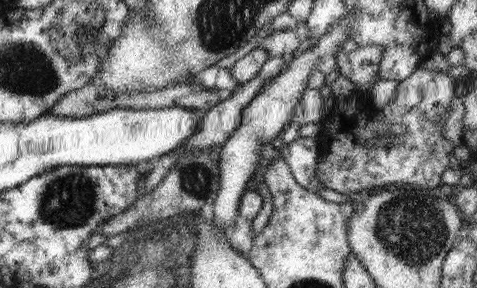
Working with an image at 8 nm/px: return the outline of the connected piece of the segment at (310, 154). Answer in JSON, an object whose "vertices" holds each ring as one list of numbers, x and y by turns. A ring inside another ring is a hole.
{"vertices":[[299,137,292,142,280,144,279,151,287,162,294,180,310,193,318,194,323,186,316,176,318,158,320,158,318,137]]}

